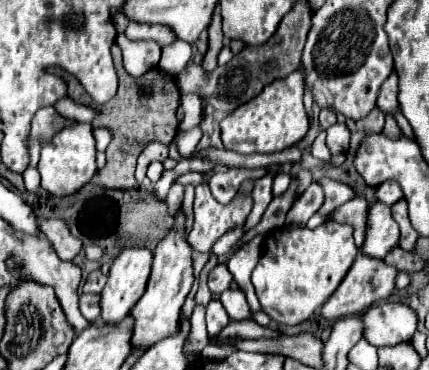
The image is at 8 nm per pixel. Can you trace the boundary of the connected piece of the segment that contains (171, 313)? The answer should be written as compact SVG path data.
M176 215L176 231L166 235L158 247L154 249L154 263L152 275L142 299L132 307L130 315L134 317L134 335L132 335L132 351L146 351L154 343L174 337L180 327L180 307L192 287L192 259L190 259L190 245L184 241L184 215Z

